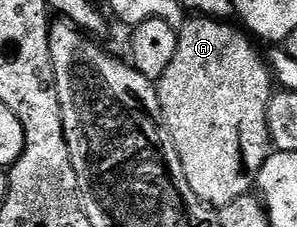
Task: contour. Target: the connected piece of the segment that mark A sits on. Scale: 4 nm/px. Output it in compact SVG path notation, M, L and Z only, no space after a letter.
M209 17L186 18L177 32L175 61L171 61L171 65L167 65L167 73L163 73L163 77L156 80L159 101L163 109L163 117L169 127L171 137L175 141L175 149L179 149L179 157L183 161L183 173L187 173L187 185L191 185L191 189L195 189L195 197L199 197L214 209L231 205L231 201L235 201L235 197L243 197L250 194L257 182L257 175L261 172L263 165L267 161L267 157L271 154L267 111L269 103L275 94L273 72L269 70L269 64L263 58L263 55L257 52L256 45L258 46L258 44L244 30L238 29L236 26L233 28L231 24L232 22L229 21L214 21Z

